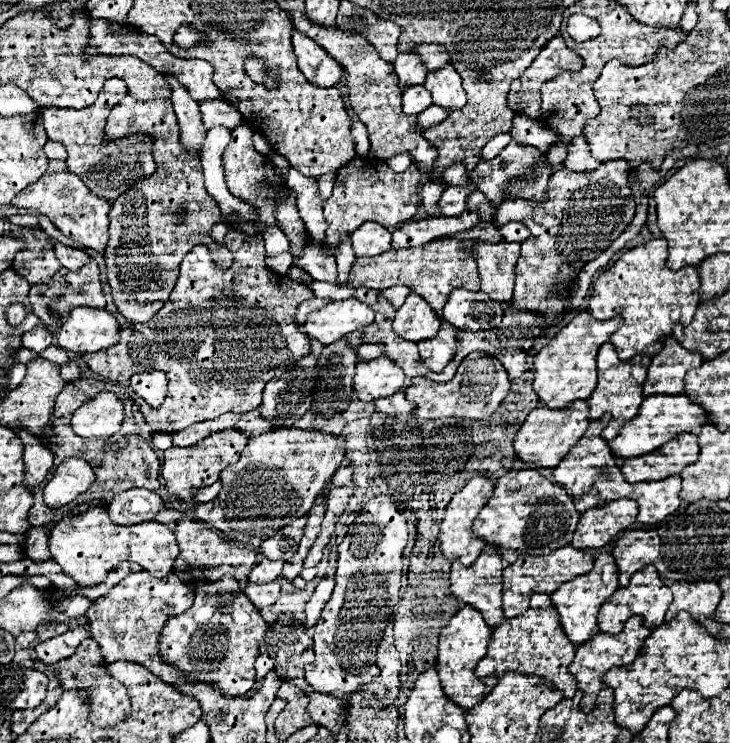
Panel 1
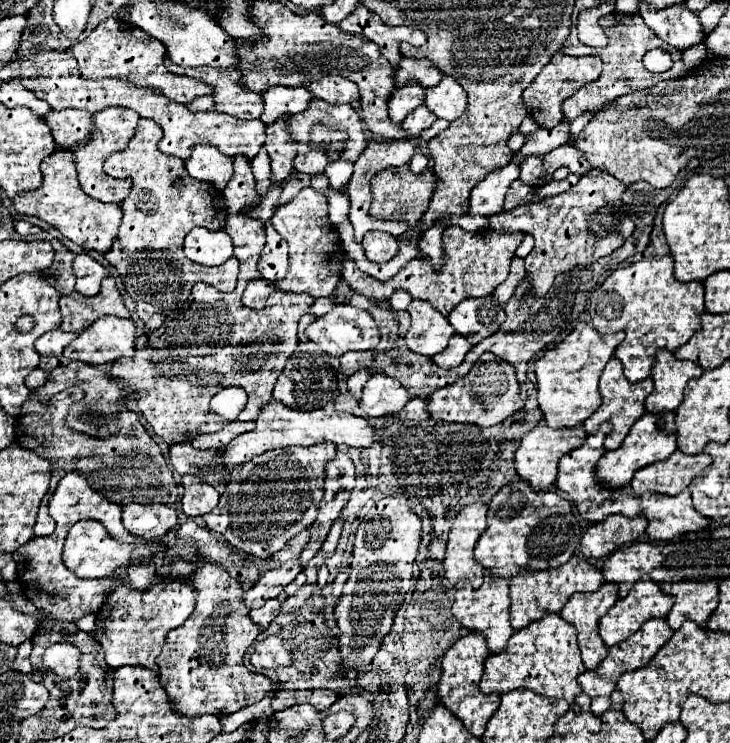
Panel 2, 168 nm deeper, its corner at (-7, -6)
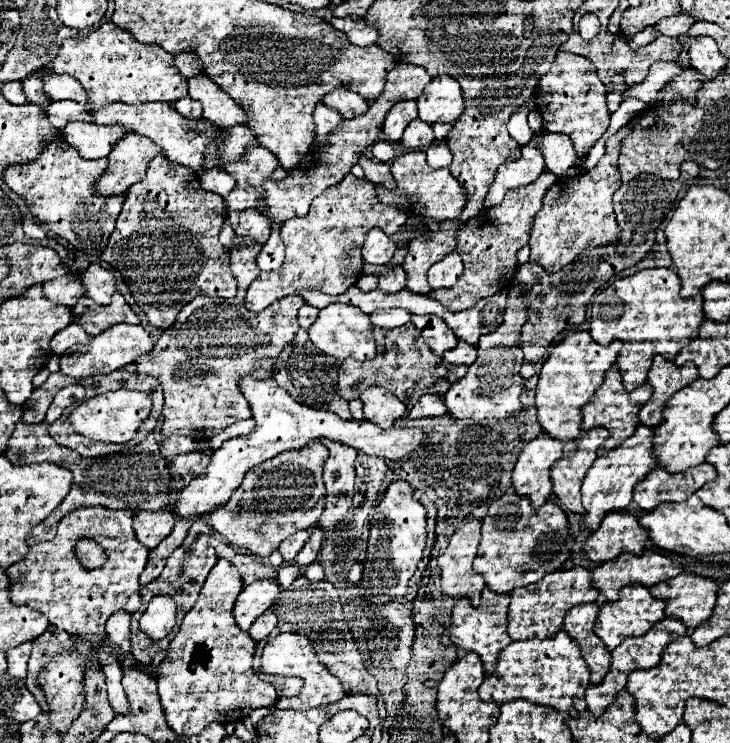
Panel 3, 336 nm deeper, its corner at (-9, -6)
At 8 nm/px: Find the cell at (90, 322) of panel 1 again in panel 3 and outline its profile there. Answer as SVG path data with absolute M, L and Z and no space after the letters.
M114 324L94 336L88 344L76 346L72 352L66 352L60 356L60 372L72 378L84 378L84 376L94 376L94 374L108 374L114 372L130 362L134 362L138 356L146 354L152 350L154 342L148 336L148 332L142 326L132 326L132 324Z

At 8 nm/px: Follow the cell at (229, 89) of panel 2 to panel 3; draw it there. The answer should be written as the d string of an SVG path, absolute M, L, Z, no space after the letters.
M204 74L188 78L188 94L190 98L202 102L204 106L202 116L216 122L218 126L228 128L240 122L248 122L248 112Z

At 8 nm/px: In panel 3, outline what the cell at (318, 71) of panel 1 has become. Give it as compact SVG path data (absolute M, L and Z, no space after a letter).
M346 86L334 88L328 94L328 100L322 100L322 102L324 102L324 106L338 110L344 118L356 118L368 110L368 102L360 94L356 94L354 90L346 88Z

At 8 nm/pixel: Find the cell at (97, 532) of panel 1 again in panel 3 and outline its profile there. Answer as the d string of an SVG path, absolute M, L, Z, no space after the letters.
M80 538L76 542L76 556L86 570L100 568L108 560L106 550L94 538Z

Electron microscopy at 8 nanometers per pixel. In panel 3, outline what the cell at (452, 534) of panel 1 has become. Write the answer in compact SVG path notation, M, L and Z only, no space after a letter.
M476 518L466 522L452 534L446 552L438 556L438 566L442 570L442 592L448 596L472 598L486 586L484 578L472 570L480 542L480 526L482 520Z

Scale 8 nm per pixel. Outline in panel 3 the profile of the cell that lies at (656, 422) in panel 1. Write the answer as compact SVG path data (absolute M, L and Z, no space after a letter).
M638 426L636 432L626 438L624 444L610 450L606 456L596 458L592 468L586 472L586 478L582 482L582 504L586 508L584 514L584 526L590 530L596 530L610 510L624 510L632 502L632 490L634 486L652 470L656 468L658 460L652 454L652 440L654 440L652 426Z

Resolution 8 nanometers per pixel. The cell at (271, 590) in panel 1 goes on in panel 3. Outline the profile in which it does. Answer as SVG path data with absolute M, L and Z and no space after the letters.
M268 608L264 614L260 614L258 618L256 618L256 622L250 626L250 634L252 634L252 638L256 640L256 642L260 642L260 640L264 640L266 636L270 636L270 632L276 628L276 614Z

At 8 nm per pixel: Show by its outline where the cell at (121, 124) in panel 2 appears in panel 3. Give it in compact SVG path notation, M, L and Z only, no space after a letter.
M126 132L114 146L112 146L112 152L108 154L108 168L104 170L104 174L94 182L94 192L102 198L110 198L110 196L120 196L124 194L132 184L140 182L146 174L146 166L148 162L156 156L156 154L162 154L158 150L156 144L150 142L150 138L144 138L136 132Z

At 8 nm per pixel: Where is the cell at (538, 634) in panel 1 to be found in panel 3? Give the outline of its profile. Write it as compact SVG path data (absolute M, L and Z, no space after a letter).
M560 630L552 638L532 638L532 640L514 640L506 650L500 652L498 666L494 674L486 676L478 688L484 702L510 702L514 698L524 698L532 704L552 706L556 710L570 710L572 700L584 698L584 690L590 684L588 666L580 654L578 642L570 638L566 630Z

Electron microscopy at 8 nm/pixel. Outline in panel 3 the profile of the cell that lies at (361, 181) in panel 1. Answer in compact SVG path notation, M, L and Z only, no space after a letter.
M406 152L402 156L396 156L390 164L390 172L394 176L396 182L396 190L388 190L380 184L376 184L376 196L380 198L380 202L390 204L400 208L402 212L408 212L412 218L434 218L434 220L448 220L448 218L456 218L456 214L460 214L460 210L464 208L464 188L456 182L456 178L450 174L448 168L440 168L434 170L426 164L426 154L424 152Z

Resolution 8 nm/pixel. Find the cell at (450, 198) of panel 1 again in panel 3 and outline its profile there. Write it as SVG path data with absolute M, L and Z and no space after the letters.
M536 132L532 136L532 140L528 144L522 146L522 156L518 160L512 160L504 166L500 166L494 174L494 180L488 188L488 194L484 198L484 208L494 208L500 206L504 200L504 194L510 188L518 188L518 186L526 186L528 182L536 180L544 170L544 158L542 158L542 150L536 146L538 140L544 136L544 132Z

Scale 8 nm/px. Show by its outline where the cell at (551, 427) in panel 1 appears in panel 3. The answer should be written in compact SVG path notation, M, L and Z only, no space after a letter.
M546 432L530 440L520 452L520 458L512 472L516 494L528 496L530 504L534 508L540 508L552 494L552 464L560 458L572 456L576 452L576 444L576 440L560 442L556 438L550 438Z

